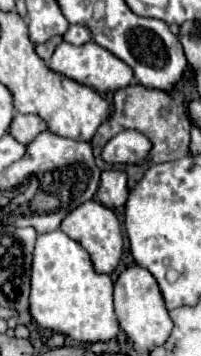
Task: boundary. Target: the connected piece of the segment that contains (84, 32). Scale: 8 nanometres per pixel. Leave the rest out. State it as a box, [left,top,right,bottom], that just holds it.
[63,24,91,46]

